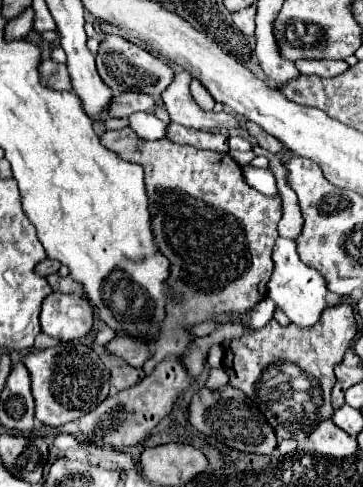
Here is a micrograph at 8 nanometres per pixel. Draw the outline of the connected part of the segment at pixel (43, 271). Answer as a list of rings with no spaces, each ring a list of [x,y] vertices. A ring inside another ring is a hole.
[[[45,259],[45,261],[41,261],[41,263],[37,265],[37,273],[43,275],[43,277],[47,277],[47,275],[51,275],[51,273],[57,273],[59,267],[61,267],[59,261],[55,261],[55,259]]]

